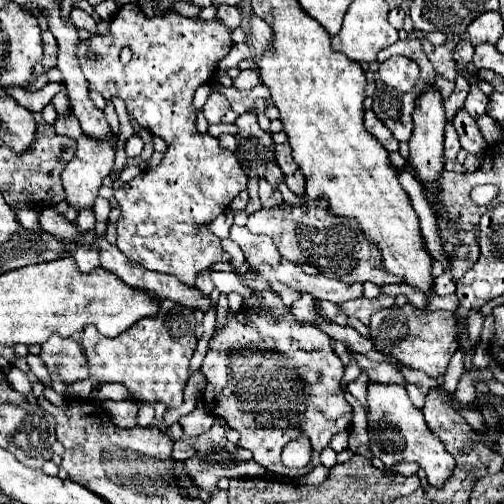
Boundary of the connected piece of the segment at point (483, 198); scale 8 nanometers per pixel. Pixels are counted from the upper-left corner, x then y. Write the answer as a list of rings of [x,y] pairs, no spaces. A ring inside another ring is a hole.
[[[477,185],[473,191],[471,191],[471,199],[477,203],[477,205],[487,205],[491,203],[493,199],[498,195],[499,188],[496,185]]]

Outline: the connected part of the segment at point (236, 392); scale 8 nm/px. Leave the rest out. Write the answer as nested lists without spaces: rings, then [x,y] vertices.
[[[271,289],[243,297],[241,309],[237,313],[229,311],[227,323],[215,329],[215,335],[209,339],[209,351],[201,365],[207,381],[203,403],[213,415],[219,415],[231,429],[239,431],[239,447],[249,449],[255,463],[267,471],[287,475],[291,469],[281,463],[285,445],[269,439],[271,429],[279,429],[273,423],[303,421],[305,415],[305,435],[313,451],[327,447],[335,433],[351,431],[353,407],[343,399],[339,387],[345,365],[333,351],[329,335],[315,323],[297,321]]]

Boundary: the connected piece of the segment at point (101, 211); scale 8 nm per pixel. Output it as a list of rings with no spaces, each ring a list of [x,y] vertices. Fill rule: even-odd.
[[[102,197],[95,199],[93,211],[96,217],[95,231],[99,235],[105,235],[106,221],[111,210],[111,204],[109,201],[105,201]]]

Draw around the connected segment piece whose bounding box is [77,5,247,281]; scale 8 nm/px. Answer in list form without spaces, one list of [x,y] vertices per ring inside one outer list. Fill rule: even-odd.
[[[125,5],[119,9],[115,19],[111,21],[109,35],[97,35],[79,45],[77,57],[81,69],[89,81],[91,91],[99,91],[105,99],[119,95],[125,105],[129,117],[133,117],[141,127],[159,135],[169,143],[169,149],[161,161],[151,171],[143,171],[135,179],[123,183],[115,191],[115,199],[121,205],[121,219],[117,221],[117,247],[123,255],[127,255],[133,263],[143,265],[151,271],[161,271],[177,277],[179,281],[195,281],[195,277],[209,267],[209,263],[231,261],[231,255],[223,251],[221,239],[215,237],[207,225],[219,217],[233,197],[247,187],[247,177],[235,157],[233,151],[227,151],[219,145],[215,137],[209,133],[199,133],[195,127],[195,109],[193,109],[193,93],[199,85],[207,83],[215,73],[217,63],[231,49],[231,31],[219,21],[199,21],[191,17],[177,15],[175,11],[167,11],[167,15],[145,17],[137,5]],[[123,47],[129,47],[133,57],[129,65],[119,61],[119,53]]]

